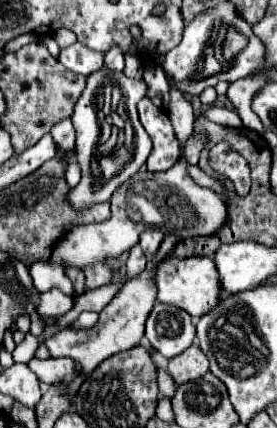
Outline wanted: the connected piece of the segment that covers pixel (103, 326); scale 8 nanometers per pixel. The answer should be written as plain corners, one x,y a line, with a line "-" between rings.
168,236
164,238
156,258
152,258
146,266
146,270
134,278
134,280
128,280
120,290
118,294
104,306
104,310
100,312
100,318
98,322
92,326
92,328
84,328
84,330
62,330
58,332
56,336
48,338
44,344
48,346
50,350
50,356
58,358
58,356
66,356
66,358
72,358
76,364
78,364
78,374
82,376
88,376
102,360
106,360
108,356
116,354
116,352
122,352
122,350
130,350
134,348
136,344
140,344
142,336
144,336
144,322
156,302
156,292
154,292
154,284
152,284
152,272
154,272
154,264
158,264
158,260
166,258
174,244
178,242
176,236

